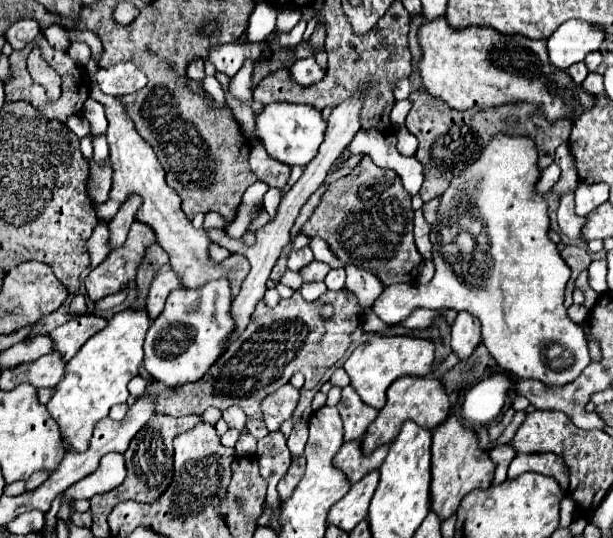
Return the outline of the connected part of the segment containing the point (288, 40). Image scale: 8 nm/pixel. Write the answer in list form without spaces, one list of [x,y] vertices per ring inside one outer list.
[[[301,18],[297,26],[295,26],[295,28],[293,28],[289,34],[277,32],[277,42],[275,42],[271,48],[275,50],[275,48],[281,48],[281,46],[287,46],[287,48],[291,48],[291,46],[297,46],[297,44],[301,42],[301,38],[303,38],[305,26],[307,26],[307,20],[305,20],[305,18]]]

